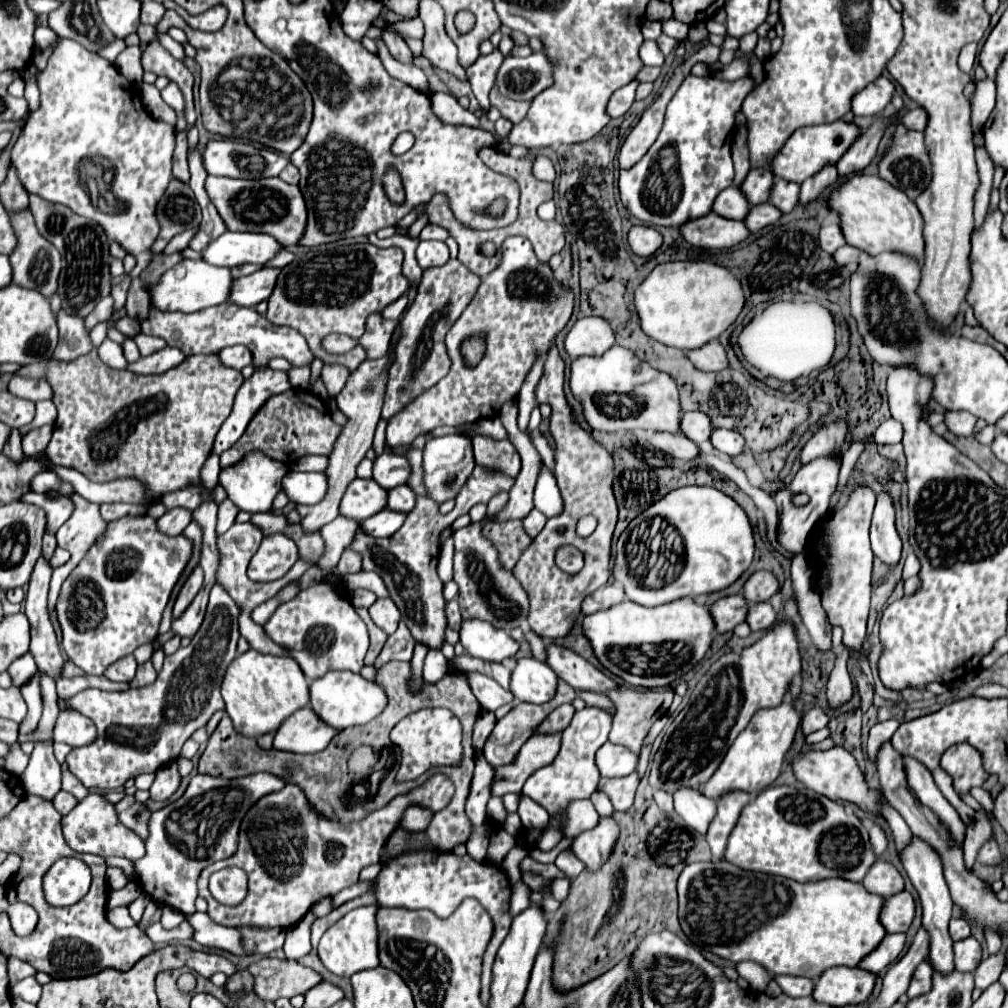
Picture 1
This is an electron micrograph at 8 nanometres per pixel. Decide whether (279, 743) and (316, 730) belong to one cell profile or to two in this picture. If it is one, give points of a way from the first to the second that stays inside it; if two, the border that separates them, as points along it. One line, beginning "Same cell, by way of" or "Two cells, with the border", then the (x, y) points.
Same cell, by way of (300, 740)

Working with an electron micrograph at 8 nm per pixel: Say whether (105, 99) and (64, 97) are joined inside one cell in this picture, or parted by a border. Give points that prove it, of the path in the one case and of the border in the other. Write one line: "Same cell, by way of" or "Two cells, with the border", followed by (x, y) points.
Same cell, by way of (85, 99)

